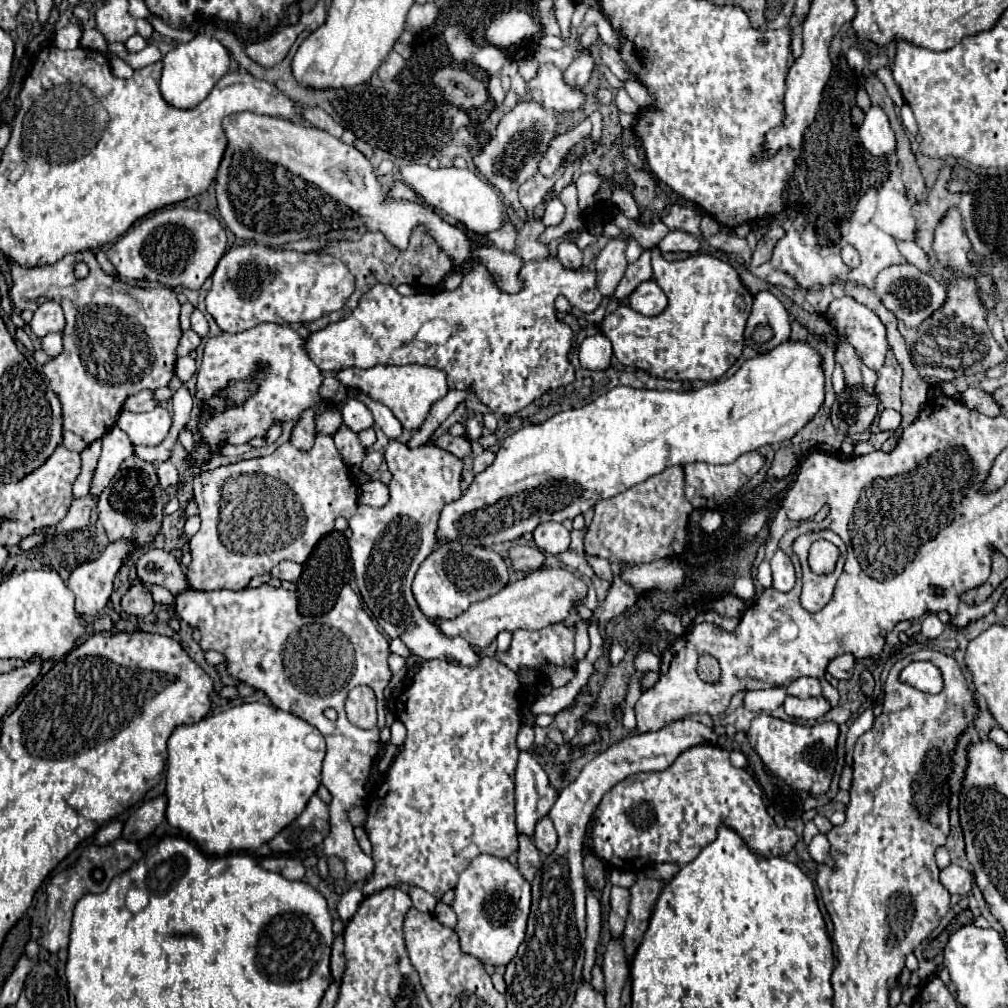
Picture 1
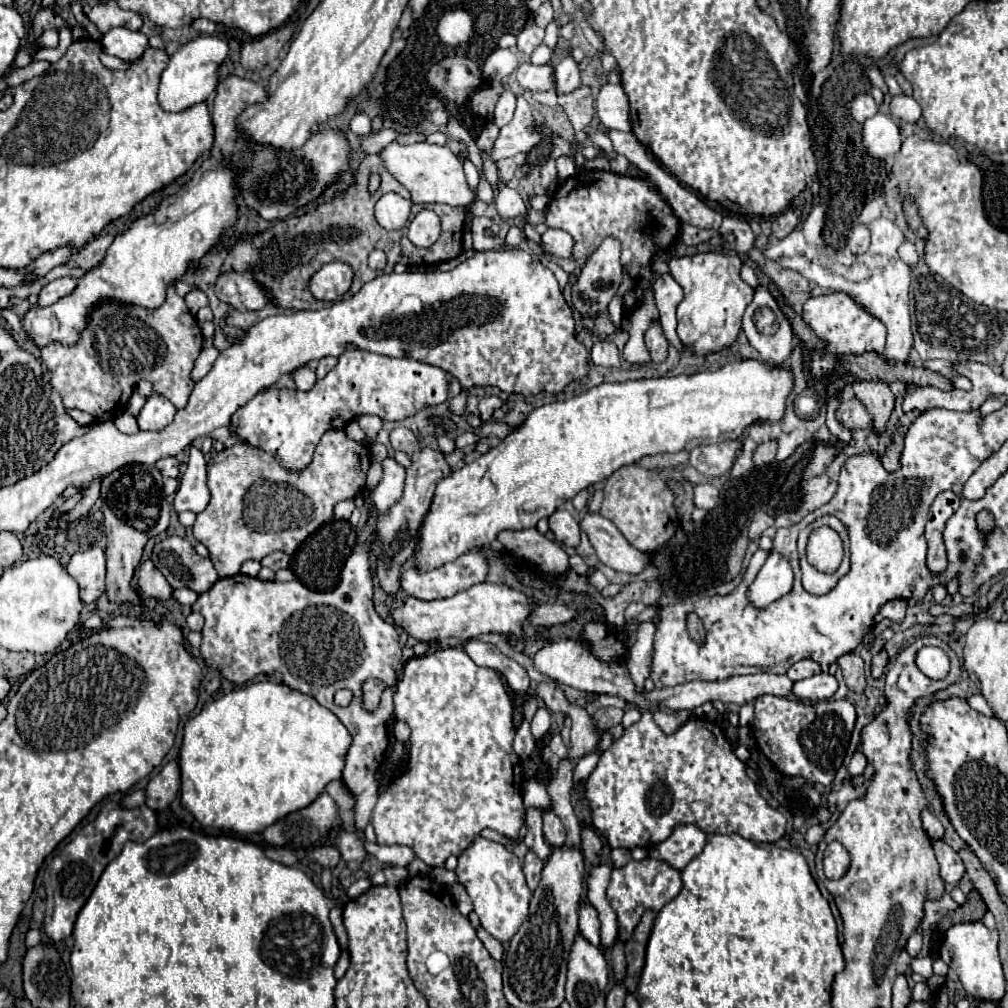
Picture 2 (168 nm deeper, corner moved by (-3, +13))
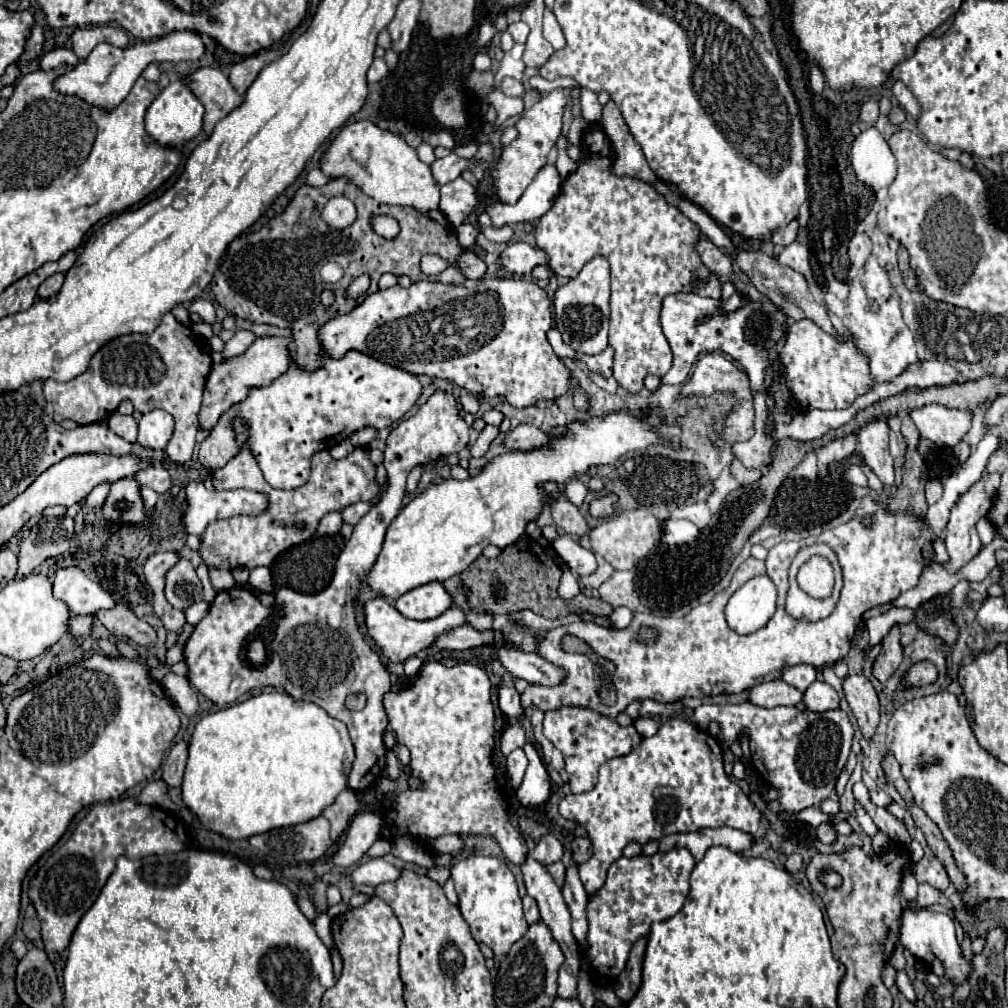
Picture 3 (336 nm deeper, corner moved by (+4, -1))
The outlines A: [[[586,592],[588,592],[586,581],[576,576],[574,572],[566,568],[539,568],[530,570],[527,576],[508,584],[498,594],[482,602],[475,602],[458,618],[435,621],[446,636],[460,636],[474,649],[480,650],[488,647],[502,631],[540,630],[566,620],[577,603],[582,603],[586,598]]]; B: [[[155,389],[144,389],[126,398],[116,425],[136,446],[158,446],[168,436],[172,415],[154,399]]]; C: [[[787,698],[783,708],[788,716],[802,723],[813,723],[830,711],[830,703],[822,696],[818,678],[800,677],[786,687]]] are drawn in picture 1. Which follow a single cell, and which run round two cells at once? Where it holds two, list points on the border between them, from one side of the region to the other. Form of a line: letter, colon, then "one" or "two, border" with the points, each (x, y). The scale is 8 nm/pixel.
A: one
B: two, border (158, 405), (147, 411), (122, 411)
C: two, border (787, 695), (803, 698), (821, 696)

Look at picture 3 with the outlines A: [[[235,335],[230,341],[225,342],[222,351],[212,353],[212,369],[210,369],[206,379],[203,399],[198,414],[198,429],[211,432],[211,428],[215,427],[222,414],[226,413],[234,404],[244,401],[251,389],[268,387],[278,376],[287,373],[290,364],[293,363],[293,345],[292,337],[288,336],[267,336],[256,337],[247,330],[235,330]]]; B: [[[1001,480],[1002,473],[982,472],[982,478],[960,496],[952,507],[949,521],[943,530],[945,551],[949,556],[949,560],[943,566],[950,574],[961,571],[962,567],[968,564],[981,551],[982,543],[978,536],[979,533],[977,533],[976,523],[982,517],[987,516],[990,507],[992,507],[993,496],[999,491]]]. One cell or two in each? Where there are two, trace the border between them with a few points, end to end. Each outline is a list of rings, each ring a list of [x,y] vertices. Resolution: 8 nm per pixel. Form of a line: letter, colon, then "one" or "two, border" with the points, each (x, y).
A: two, border (257, 338), (240, 354), (227, 357), (213, 364)
B: one

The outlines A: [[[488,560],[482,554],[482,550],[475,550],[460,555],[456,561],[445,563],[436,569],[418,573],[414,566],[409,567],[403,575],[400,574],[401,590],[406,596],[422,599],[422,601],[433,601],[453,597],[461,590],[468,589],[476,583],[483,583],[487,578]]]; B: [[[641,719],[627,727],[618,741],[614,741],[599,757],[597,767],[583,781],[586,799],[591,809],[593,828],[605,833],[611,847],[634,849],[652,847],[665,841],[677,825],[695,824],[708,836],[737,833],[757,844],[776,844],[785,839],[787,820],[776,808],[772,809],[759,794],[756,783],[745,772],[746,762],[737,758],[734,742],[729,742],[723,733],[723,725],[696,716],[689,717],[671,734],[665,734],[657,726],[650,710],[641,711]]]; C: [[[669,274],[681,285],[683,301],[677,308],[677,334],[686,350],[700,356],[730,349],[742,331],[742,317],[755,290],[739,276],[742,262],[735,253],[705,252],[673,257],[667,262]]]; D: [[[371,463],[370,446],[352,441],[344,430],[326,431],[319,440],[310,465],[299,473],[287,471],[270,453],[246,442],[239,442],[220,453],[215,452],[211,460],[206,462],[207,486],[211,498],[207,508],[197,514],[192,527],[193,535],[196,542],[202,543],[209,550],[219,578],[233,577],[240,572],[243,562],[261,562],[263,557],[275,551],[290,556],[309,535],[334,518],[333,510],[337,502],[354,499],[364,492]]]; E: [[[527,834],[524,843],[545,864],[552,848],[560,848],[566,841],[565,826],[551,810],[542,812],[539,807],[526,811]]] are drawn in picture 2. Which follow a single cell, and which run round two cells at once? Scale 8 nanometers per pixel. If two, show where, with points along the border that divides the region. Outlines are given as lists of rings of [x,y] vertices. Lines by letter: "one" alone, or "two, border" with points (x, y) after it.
A: one
B: one
C: one
D: one
E: two, border (542, 812), (542, 834), (552, 847)

